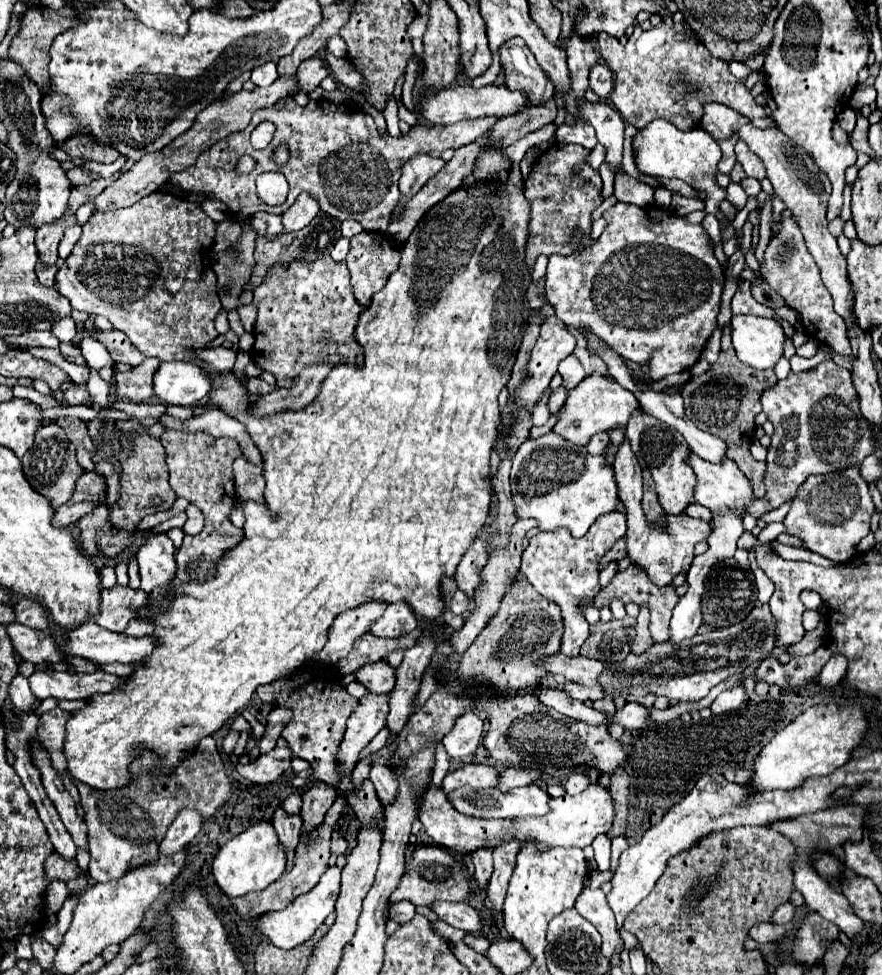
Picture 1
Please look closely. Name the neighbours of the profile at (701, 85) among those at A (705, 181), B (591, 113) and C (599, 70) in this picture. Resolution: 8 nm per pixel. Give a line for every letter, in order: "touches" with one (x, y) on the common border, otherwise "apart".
A: touches (671, 123)
B: touches (617, 111)
C: touches (611, 75)

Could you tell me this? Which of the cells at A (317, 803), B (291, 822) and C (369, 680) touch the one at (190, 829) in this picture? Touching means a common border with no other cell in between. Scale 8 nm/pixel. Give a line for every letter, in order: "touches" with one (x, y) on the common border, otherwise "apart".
A: apart
B: apart
C: apart

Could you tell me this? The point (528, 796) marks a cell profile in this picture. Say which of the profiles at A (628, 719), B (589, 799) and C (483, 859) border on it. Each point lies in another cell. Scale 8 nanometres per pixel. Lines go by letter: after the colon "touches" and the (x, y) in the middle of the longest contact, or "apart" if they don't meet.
A: apart
B: touches (495, 818)
C: apart

